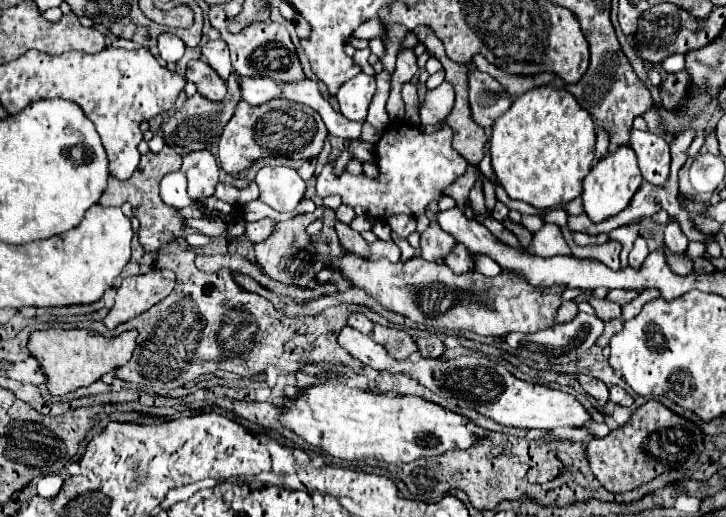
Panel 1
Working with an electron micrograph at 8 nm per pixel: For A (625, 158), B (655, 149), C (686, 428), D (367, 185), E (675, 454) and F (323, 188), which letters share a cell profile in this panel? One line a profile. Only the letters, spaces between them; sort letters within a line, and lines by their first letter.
A
B
C E
D F

